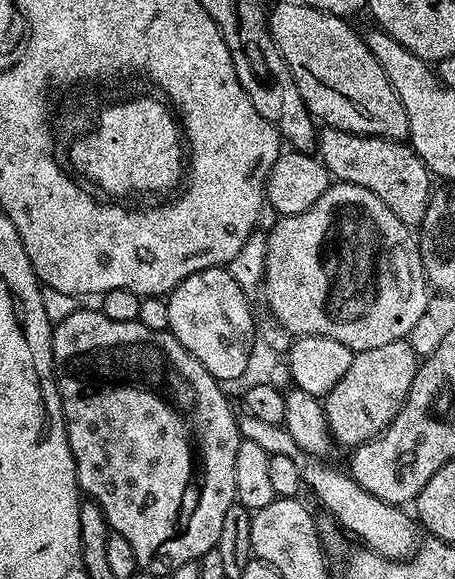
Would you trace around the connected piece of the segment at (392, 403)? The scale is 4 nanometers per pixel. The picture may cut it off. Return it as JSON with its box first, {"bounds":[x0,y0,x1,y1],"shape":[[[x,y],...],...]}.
{"bounds":[322,339,418,450],"shape":[[[407,339],[395,340],[386,346],[378,346],[374,350],[357,352],[350,362],[350,370],[334,386],[327,396],[323,397],[322,407],[324,409],[324,422],[333,441],[345,444],[348,450],[355,449],[367,440],[372,440],[386,431],[392,425],[392,420],[400,413],[401,403],[408,399],[408,391],[416,377],[418,367],[418,356],[412,353]]]}

